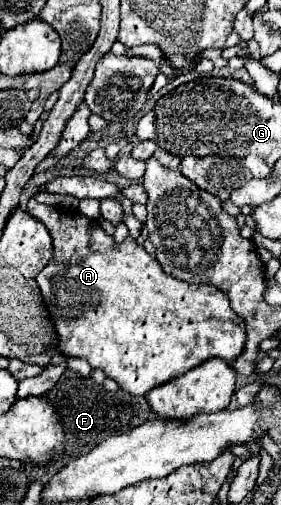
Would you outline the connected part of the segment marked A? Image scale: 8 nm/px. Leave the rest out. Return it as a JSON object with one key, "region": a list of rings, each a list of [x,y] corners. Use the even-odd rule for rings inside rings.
{"region":[[[32,196],[28,200],[28,214],[40,220],[52,236],[52,260],[36,276],[36,282],[56,328],[56,350],[60,354],[84,358],[92,368],[102,370],[134,396],[144,396],[148,390],[188,372],[208,358],[222,358],[226,362],[238,358],[246,340],[244,320],[232,312],[226,294],[216,286],[186,284],[164,274],[162,266],[134,238],[126,236],[124,242],[116,244],[114,236],[108,236],[96,220],[80,212],[46,206]]]}

